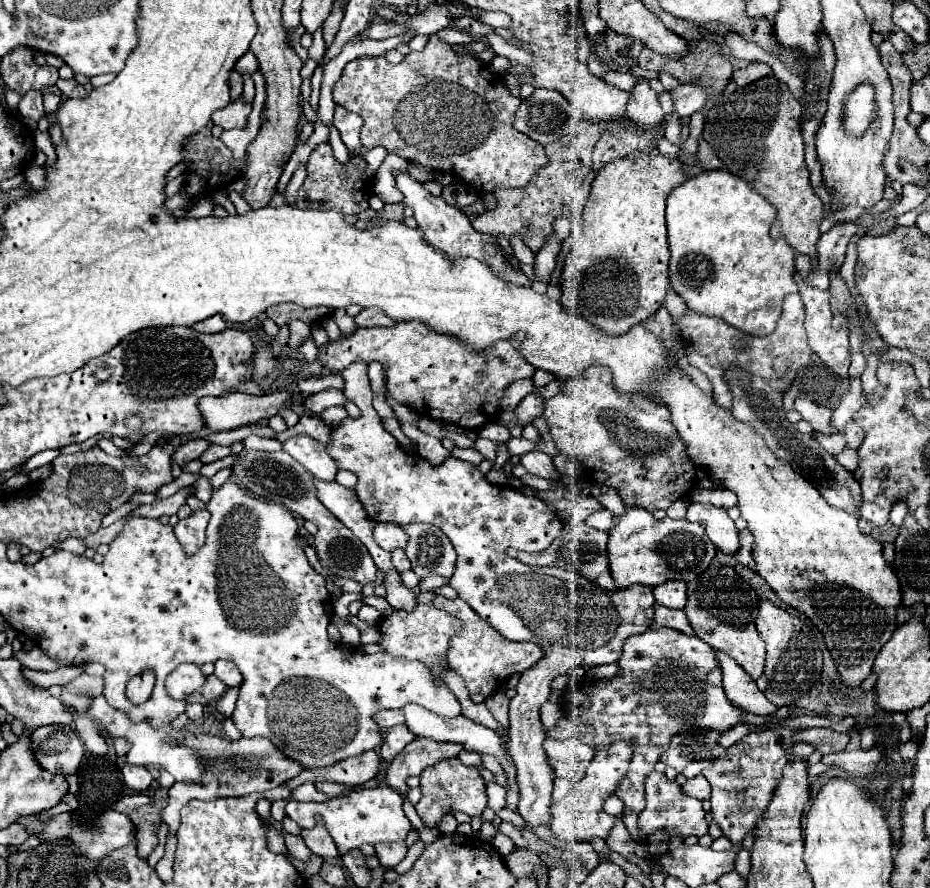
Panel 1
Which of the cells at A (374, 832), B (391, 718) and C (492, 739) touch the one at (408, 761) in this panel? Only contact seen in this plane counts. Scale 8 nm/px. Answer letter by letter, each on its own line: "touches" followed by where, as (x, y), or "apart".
A: touches (394, 790)
B: apart
C: touches (441, 741)

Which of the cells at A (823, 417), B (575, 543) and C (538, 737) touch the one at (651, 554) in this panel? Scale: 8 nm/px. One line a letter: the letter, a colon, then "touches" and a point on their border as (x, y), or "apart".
A: apart
B: touches (608, 562)
C: touches (635, 584)

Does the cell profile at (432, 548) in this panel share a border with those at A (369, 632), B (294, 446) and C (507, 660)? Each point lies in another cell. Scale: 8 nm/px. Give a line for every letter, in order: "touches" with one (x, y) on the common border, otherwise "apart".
A: apart
B: apart
C: apart

